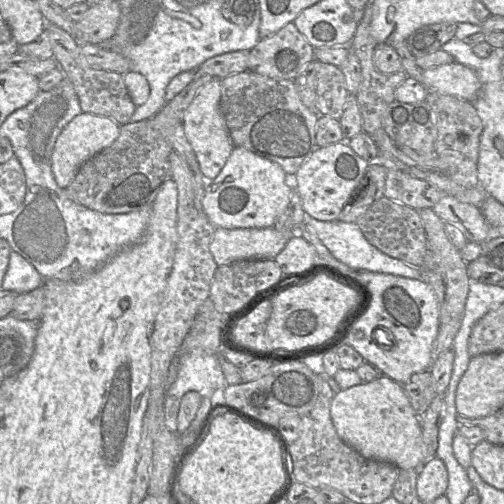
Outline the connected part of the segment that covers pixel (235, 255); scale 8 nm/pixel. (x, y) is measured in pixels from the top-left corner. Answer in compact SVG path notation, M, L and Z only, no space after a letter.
M216 228L210 252L218 266L246 259L275 259L290 237L267 228Z

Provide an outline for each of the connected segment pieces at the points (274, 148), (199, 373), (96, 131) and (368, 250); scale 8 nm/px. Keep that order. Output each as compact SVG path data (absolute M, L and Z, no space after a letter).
M250 70L229 75L221 79L220 107L234 146L279 164L287 175L295 175L304 161L319 148L316 143L319 114L302 102L294 80L270 78Z
M178 354L178 373L174 383L168 388L164 398L164 423L171 432L177 431L177 417L182 397L188 391L196 391L202 397L211 398L215 391L227 386L221 370L219 358L212 354Z
M82 112L61 131L51 155L51 168L57 185L66 189L79 168L90 158L110 146L119 136L120 124L105 116Z
M305 213L303 223L320 239L335 259L352 269L391 274L410 279L421 279L420 269L379 251L366 240L360 228L354 222L321 221Z

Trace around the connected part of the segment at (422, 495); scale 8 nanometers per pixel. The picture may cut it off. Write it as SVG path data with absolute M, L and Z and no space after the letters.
M438 457L425 462L418 469L416 493L420 503L427 503L441 495L445 495L447 487L447 469Z

